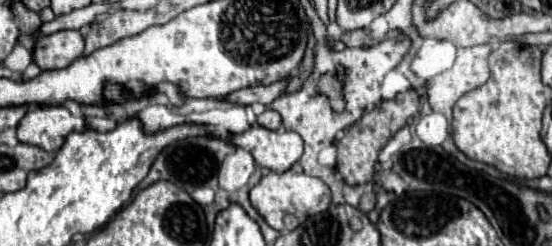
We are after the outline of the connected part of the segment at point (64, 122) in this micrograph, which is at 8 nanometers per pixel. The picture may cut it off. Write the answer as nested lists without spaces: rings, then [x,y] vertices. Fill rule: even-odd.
[[[31,107],[17,127],[17,137],[21,143],[55,153],[69,133],[85,129],[85,117],[71,115],[67,107]]]

